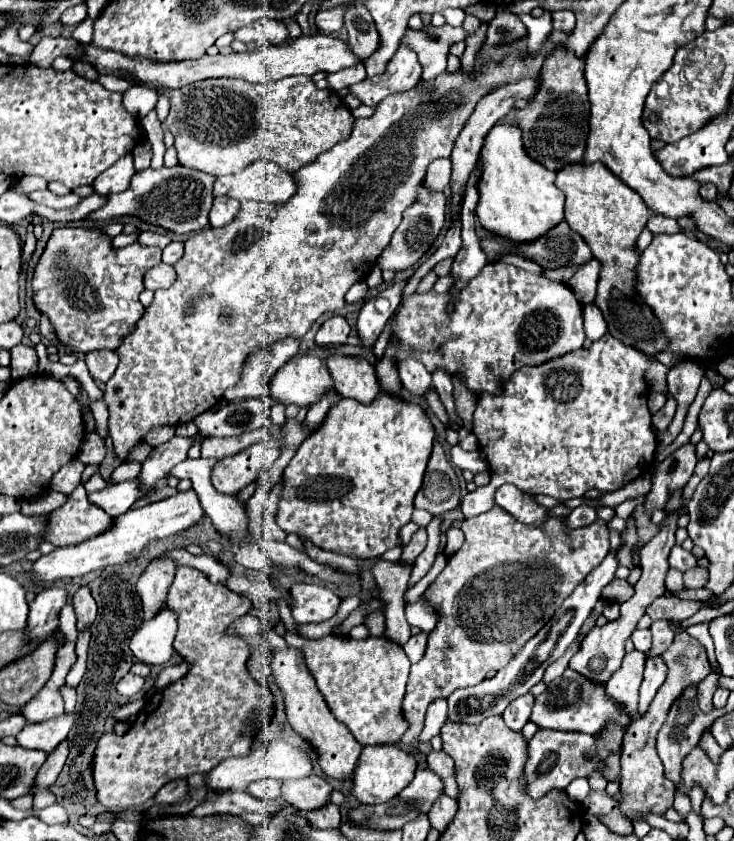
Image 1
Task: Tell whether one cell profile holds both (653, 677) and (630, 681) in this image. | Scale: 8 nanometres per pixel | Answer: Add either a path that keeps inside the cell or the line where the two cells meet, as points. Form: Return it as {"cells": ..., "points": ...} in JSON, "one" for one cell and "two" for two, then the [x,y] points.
{"cells":"two","points":[[637,716],[639,690],[643,681],[643,674],[645,671],[645,660]]}

